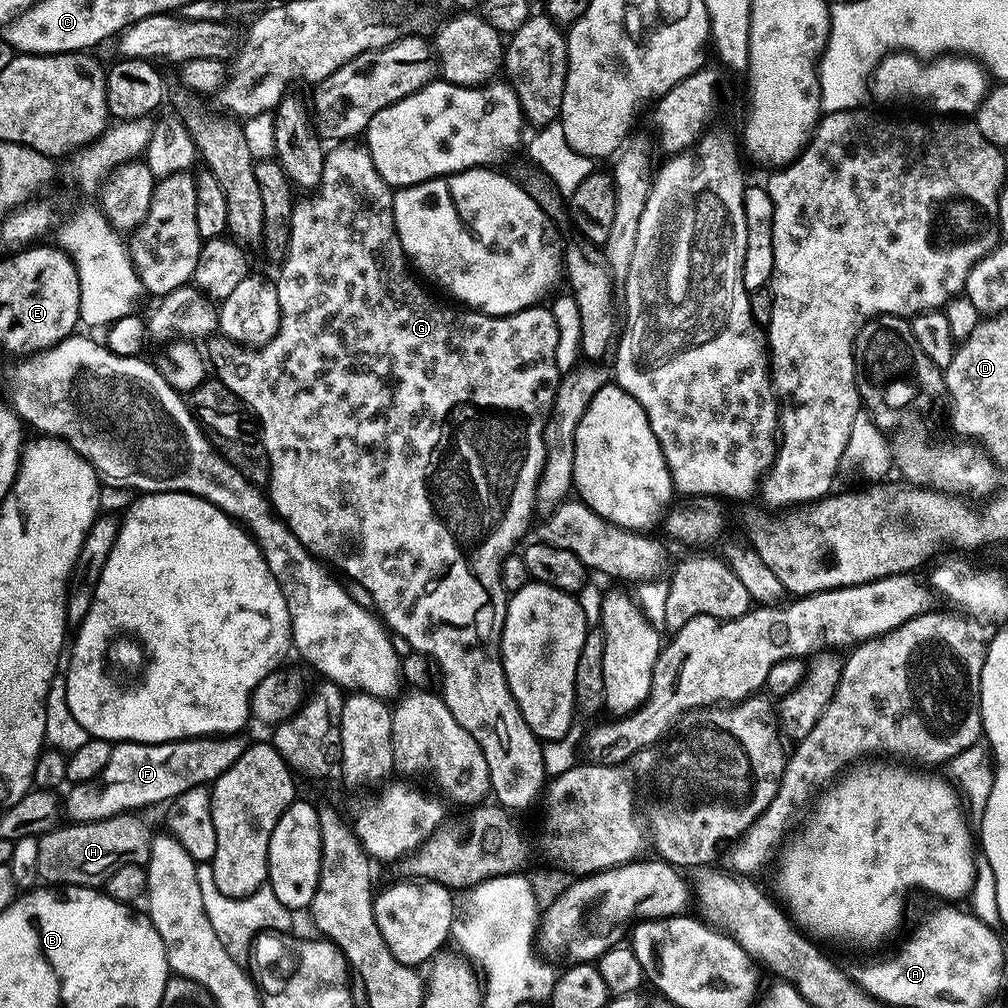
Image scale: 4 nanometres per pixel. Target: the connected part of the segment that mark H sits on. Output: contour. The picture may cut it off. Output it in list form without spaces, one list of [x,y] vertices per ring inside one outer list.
[[[121,812],[120,815],[105,820],[95,820],[85,824],[64,822],[64,825],[61,823],[52,827],[43,833],[37,842],[39,879],[48,886],[100,886],[110,874],[114,874],[114,870],[122,870],[122,866],[147,865],[154,832],[153,829],[148,829],[147,822],[140,816],[143,815]]]

